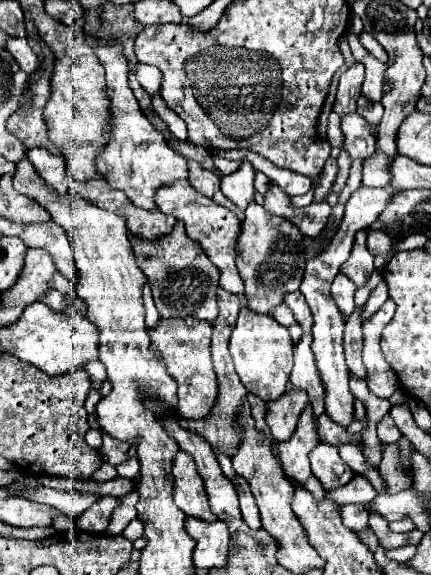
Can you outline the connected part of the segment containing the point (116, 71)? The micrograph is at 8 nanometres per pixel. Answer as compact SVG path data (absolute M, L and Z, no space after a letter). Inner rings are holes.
M97 39L95 53L105 67L105 93L109 99L109 139L105 141L105 147L101 149L101 155L97 157L97 171L105 175L105 181L113 189L121 189L137 207L153 209L155 201L153 195L161 185L169 185L177 179L187 179L191 185L203 193L205 197L213 197L219 191L219 177L207 169L203 169L197 161L189 161L189 173L187 173L187 161L173 151L165 137L149 123L149 119L143 115L131 87L129 87L129 65L123 55L123 47L117 39Z

